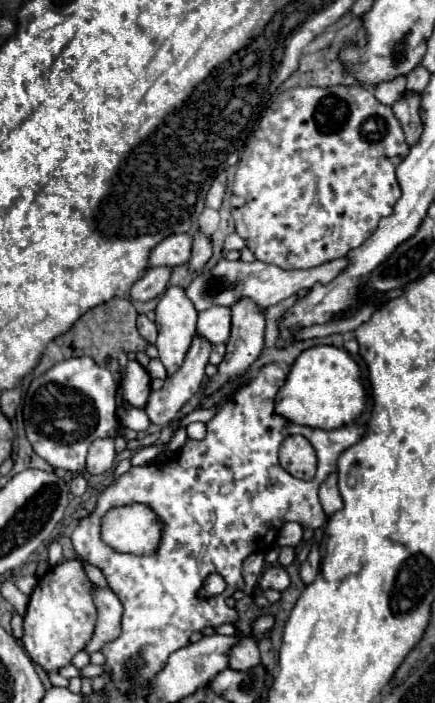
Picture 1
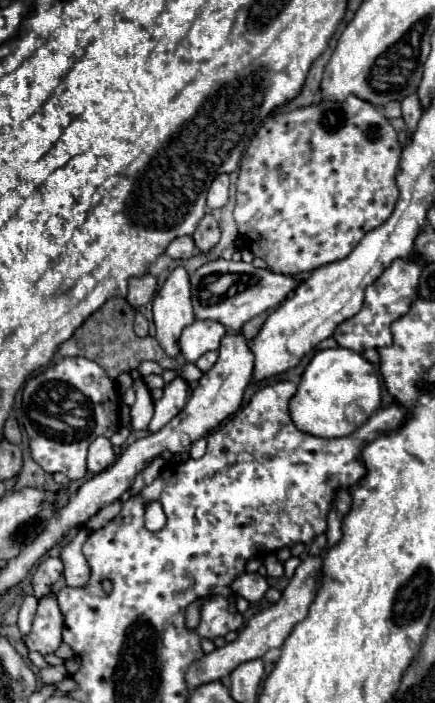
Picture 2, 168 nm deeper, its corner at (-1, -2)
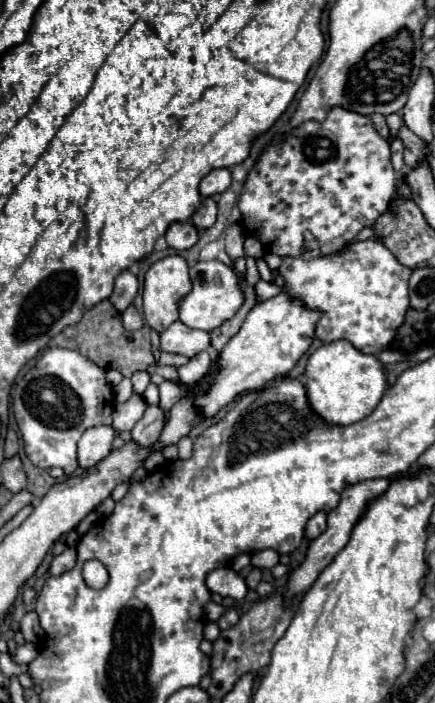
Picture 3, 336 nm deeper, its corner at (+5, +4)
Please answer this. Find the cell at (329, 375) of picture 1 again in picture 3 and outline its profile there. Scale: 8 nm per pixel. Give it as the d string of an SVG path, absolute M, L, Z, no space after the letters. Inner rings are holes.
M338 340L318 348L306 366L306 390L310 406L330 424L348 426L366 418L386 390L384 366L376 356L358 352L350 342Z

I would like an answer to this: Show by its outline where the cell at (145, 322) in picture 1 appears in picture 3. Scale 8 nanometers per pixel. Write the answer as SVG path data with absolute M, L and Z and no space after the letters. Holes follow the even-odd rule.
M128 306L128 308L122 312L122 322L124 322L124 328L126 328L126 330L138 330L138 328L144 326L144 322L142 322L142 318L140 318L140 314L136 312L134 306Z

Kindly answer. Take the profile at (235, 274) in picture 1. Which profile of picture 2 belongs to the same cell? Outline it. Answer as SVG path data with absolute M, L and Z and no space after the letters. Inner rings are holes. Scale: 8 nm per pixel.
M218 258L214 262L204 264L194 274L190 274L192 284L192 304L196 318L202 320L218 320L226 326L226 330L240 330L250 318L276 308L290 292L294 292L304 280L298 280L288 274L276 274L266 268L254 268L246 262L234 262Z

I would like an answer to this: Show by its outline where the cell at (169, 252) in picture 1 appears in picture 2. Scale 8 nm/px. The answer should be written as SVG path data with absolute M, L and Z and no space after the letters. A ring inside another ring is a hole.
M180 236L176 238L168 248L166 248L166 254L174 260L180 260L180 258L192 258L196 254L196 246L194 246L194 240L192 236Z

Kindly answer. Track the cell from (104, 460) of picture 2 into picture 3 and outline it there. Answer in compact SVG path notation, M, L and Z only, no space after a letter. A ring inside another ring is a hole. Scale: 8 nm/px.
M92 426L78 442L78 464L82 468L92 468L104 460L112 450L114 428L112 426Z

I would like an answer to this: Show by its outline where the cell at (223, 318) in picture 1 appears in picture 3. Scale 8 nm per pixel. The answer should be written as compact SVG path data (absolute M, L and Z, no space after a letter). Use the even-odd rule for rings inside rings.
M172 322L164 332L160 332L160 350L170 354L184 354L188 358L202 350L208 350L210 334L204 330L188 328L182 322Z

